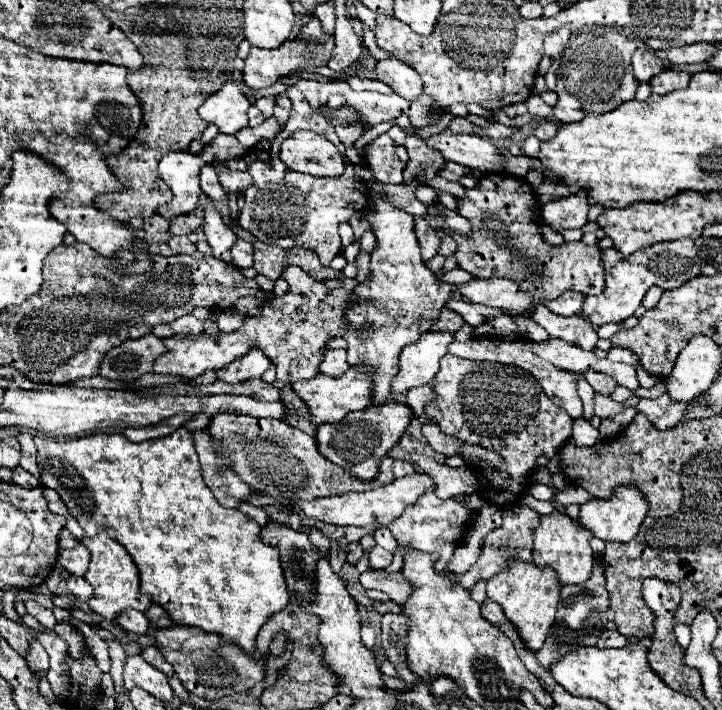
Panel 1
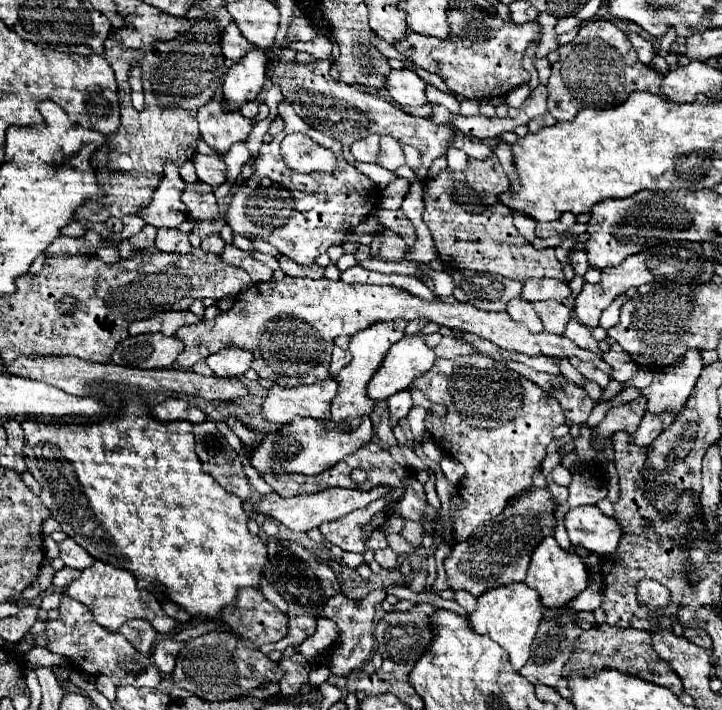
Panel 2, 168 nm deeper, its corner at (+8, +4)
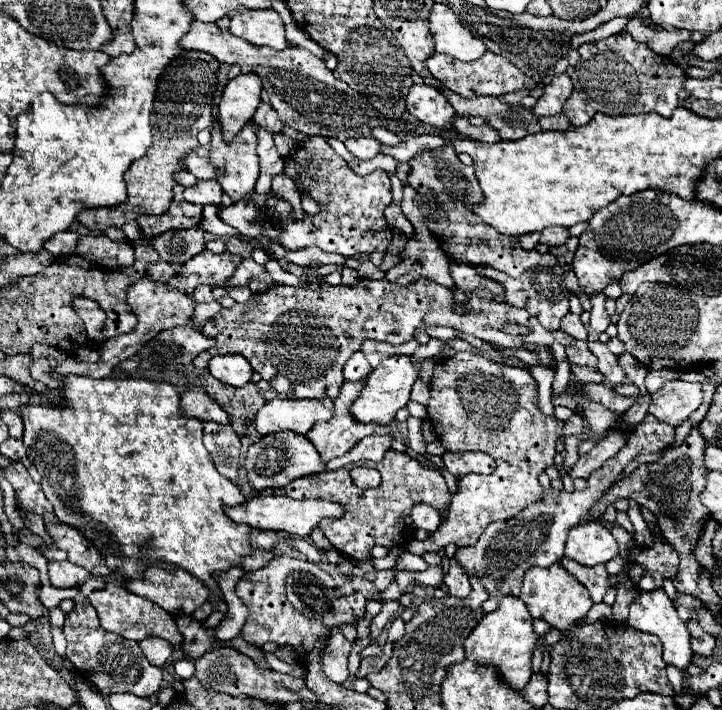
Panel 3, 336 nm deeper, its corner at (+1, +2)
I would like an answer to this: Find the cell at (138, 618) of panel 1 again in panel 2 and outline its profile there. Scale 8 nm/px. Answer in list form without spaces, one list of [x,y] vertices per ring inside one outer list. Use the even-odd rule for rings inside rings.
[[[132,618],[128,622],[124,622],[118,630],[122,636],[126,636],[126,640],[140,652],[140,654],[148,654],[152,644],[154,644],[154,638],[156,638],[156,630],[150,626],[150,622],[146,620],[138,620],[138,618]]]

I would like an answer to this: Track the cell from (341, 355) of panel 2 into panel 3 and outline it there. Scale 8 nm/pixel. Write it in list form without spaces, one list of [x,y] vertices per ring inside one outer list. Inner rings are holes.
[[[355,352],[355,354],[347,360],[347,364],[345,364],[345,368],[343,368],[345,380],[351,380],[351,382],[365,380],[365,378],[369,376],[369,372],[373,372],[373,368],[371,368],[371,364],[367,362],[367,358],[363,356],[363,352]]]

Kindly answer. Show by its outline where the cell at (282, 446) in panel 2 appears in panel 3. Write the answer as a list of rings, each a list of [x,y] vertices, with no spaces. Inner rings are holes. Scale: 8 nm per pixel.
[[[281,432],[263,436],[259,442],[249,446],[245,454],[245,470],[253,492],[263,492],[263,490],[283,488],[299,476],[319,474],[325,470],[325,464],[323,460],[319,460],[319,452],[315,452],[315,446],[305,436],[299,436],[295,432]]]

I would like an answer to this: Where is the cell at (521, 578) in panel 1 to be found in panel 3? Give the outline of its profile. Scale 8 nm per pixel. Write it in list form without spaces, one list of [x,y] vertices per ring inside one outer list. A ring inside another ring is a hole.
[[[503,598],[495,612],[483,616],[475,630],[465,640],[465,658],[481,666],[491,666],[497,670],[501,680],[521,692],[531,678],[531,650],[537,644],[537,634],[533,632],[533,618],[527,612],[527,606],[519,598]]]

